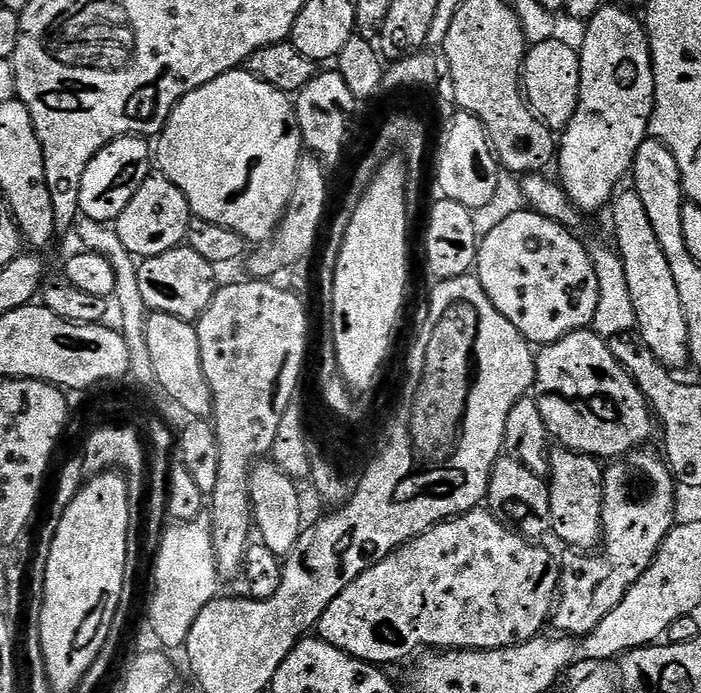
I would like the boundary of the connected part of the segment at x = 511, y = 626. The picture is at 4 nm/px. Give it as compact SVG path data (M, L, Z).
M483 507L474 508L470 512L461 512L451 520L443 520L441 524L426 529L421 536L415 536L413 540L406 541L401 548L394 549L390 555L367 568L354 582L350 582L350 586L346 586L346 590L342 590L342 594L338 594L338 598L334 598L334 602L330 602L330 606L326 606L318 625L319 639L325 640L330 646L334 646L354 658L377 666L396 664L399 660L406 659L407 656L414 655L413 657L415 657L421 650L489 652L491 648L512 648L516 644L525 644L528 640L541 635L551 621L562 575L562 568L558 560L555 560L546 549L539 548L536 544L539 543L529 542L525 537L513 532Z

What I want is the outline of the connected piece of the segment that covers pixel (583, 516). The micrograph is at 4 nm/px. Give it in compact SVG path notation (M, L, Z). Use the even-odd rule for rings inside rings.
M563 446L557 447L548 458L550 473L550 510L555 524L554 536L565 540L572 550L592 550L601 543L602 498L604 497L604 468L595 456L583 456Z

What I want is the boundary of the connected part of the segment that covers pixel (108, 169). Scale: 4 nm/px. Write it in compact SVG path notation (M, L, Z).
M118 136L114 142L110 142L86 166L86 174L82 174L82 190L78 194L80 203L80 216L85 220L93 220L99 224L111 225L126 210L126 202L134 198L134 193L138 191L138 186L146 182L146 178L154 168L154 152L149 141L143 136Z

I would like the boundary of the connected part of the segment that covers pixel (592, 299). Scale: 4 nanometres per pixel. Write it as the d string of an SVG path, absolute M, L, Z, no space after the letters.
M523 210L524 212L512 212L509 216L504 216L488 233L483 233L482 239L479 241L476 250L476 267L474 275L482 282L484 293L490 298L490 302L494 302L496 309L510 321L513 326L527 338L528 343L533 346L543 346L545 344L553 344L558 342L564 336L569 336L571 332L585 331L593 323L595 311L598 308L599 284L598 274L595 273L594 262L591 260L591 254L586 244L576 237L575 231L569 230L563 224L554 222L550 218L546 218L542 214L531 210Z

